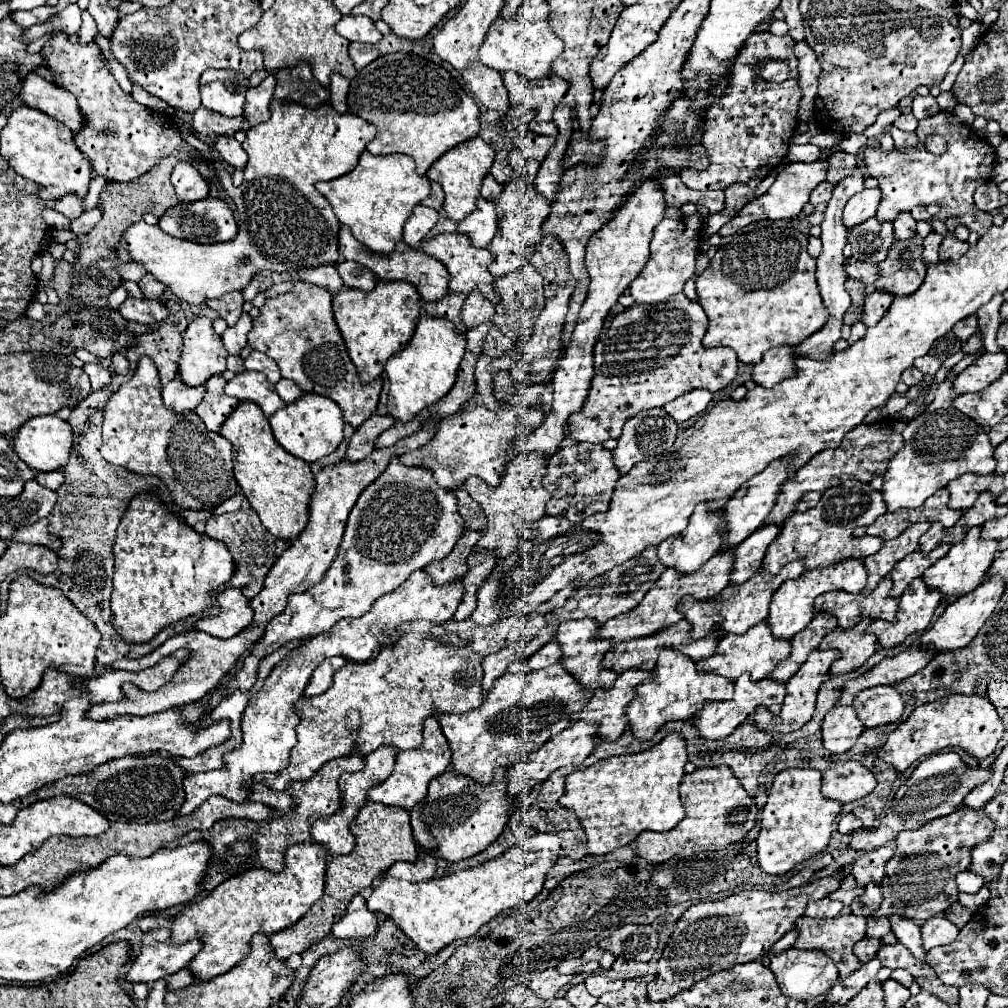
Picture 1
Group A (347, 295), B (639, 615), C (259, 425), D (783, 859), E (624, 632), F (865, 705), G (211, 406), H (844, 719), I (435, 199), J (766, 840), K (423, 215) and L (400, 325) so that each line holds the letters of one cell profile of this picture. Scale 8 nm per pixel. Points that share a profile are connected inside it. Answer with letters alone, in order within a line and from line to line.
A L
B E
C
D J
F
G
H
I
K

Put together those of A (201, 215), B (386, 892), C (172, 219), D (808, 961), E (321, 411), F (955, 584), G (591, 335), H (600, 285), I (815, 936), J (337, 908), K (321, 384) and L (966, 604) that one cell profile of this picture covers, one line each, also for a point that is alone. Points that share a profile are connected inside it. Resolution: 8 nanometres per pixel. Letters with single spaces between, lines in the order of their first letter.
A C
B
D
E
F
G H
I
J
K
L

